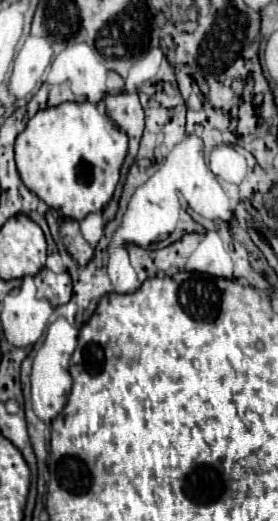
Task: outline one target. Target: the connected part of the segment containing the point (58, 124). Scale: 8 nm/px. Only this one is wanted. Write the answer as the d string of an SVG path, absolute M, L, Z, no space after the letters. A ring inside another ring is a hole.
M64 102L60 106L44 108L36 112L26 124L24 132L16 138L16 168L22 182L48 206L56 208L62 216L72 220L84 220L90 212L100 212L114 196L120 168L128 152L128 136L120 130L108 114L100 114L92 102Z

